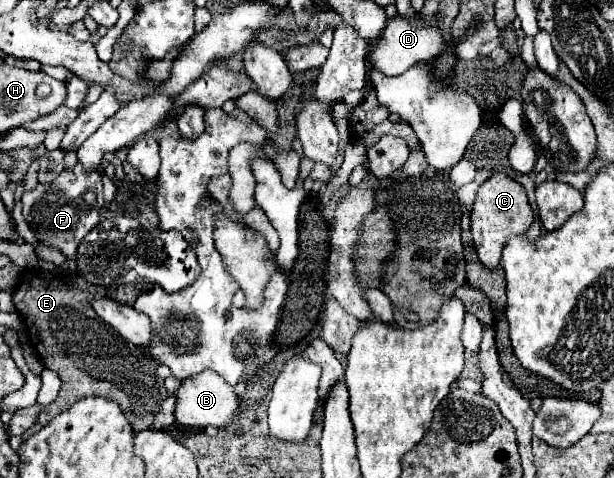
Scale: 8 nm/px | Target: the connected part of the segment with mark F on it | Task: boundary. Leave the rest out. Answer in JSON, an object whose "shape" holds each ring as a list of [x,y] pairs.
{"shape":[[[82,166],[64,168],[50,184],[38,184],[34,190],[22,194],[24,220],[36,238],[44,244],[56,246],[64,256],[74,258],[82,238],[100,222],[100,208],[104,206],[100,172],[86,174]]]}

